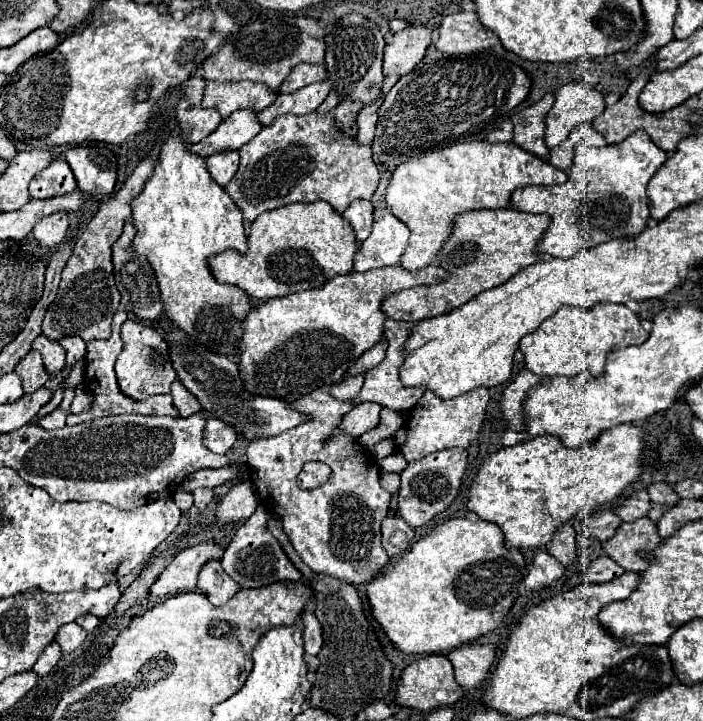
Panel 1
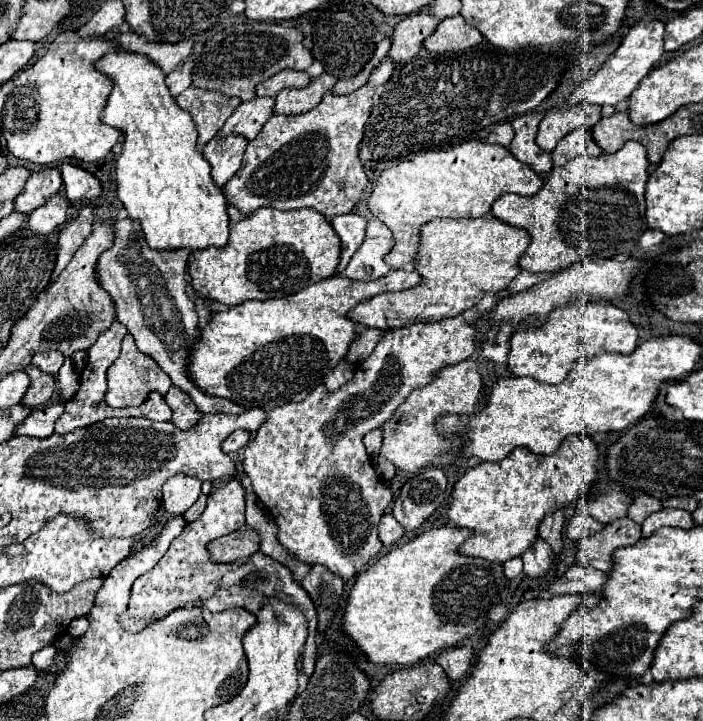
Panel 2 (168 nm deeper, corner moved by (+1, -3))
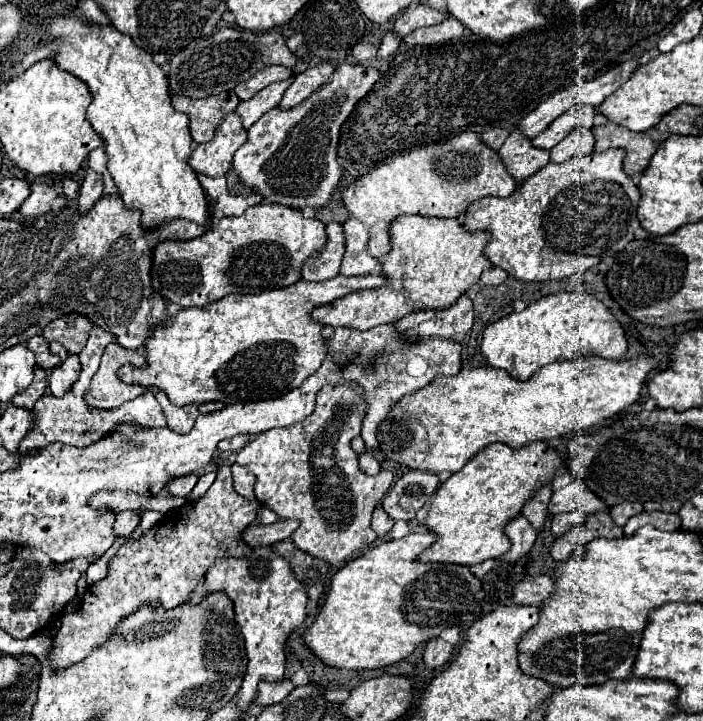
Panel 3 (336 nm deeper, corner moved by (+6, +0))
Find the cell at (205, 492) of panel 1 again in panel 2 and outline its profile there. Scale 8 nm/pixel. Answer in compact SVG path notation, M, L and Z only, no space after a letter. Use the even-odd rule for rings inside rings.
M199 495L199 499L183 513L183 519L189 523L189 521L195 521L195 519L199 519L199 515L203 513L203 509L205 509L205 501L207 501L207 495Z

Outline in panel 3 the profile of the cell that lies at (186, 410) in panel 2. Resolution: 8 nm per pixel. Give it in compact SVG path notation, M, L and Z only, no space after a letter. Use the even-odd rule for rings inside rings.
M156 390L154 396L156 396L166 420L168 420L170 430L174 430L178 434L186 434L186 432L192 430L192 426L194 426L194 422L198 418L198 406L196 404L188 404L188 406L178 408L166 398L166 394L162 390Z

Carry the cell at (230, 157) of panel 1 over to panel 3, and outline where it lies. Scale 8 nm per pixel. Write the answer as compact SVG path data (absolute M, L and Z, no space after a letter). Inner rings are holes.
M236 112L226 114L226 118L216 126L212 140L198 144L190 154L190 166L206 176L224 176L232 168L234 152L246 142L246 130Z

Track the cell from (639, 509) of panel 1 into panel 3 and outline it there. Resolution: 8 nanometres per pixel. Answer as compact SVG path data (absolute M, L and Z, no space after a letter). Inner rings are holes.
M574 480L568 486L554 490L552 498L548 502L550 514L572 512L572 510L580 510L584 516L590 516L600 510L608 510L608 506L596 494L592 494L582 482Z

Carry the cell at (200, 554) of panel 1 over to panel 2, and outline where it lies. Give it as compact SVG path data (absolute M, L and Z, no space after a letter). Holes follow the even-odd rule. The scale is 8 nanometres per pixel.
M245 527L211 541L207 549L209 549L209 557L217 563L237 561L241 557L249 557L251 553L259 551L259 535L251 527Z

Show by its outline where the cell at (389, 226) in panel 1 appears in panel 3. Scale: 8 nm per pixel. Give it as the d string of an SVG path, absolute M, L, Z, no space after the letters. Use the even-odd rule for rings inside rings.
M348 218L344 224L346 232L346 252L342 258L342 276L360 276L360 274L380 274L380 262L366 254L368 232L364 224L356 218Z

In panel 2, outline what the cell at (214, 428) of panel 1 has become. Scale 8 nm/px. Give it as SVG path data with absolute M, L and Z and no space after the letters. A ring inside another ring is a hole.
M235 431L235 433L231 433L225 441L223 441L223 445L221 445L221 449L223 449L223 453L235 453L235 451L239 451L241 447L245 447L247 443L249 443L249 439L251 439L251 433L249 431Z

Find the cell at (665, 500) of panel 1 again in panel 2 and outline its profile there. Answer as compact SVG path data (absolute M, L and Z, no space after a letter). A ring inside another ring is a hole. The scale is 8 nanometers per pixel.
M639 495L633 505L629 507L629 517L635 521L635 523L643 523L651 513L663 509L663 503L657 499L657 497L651 497L651 495Z

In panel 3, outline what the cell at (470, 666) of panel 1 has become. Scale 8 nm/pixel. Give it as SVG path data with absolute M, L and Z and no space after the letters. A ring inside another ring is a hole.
M432 638L424 648L424 664L430 668L442 668L450 662L454 646L444 642L442 638Z

